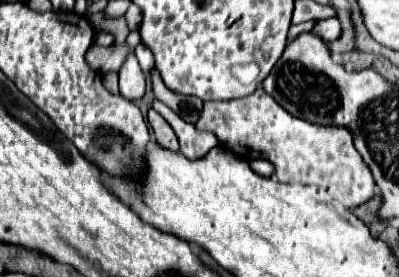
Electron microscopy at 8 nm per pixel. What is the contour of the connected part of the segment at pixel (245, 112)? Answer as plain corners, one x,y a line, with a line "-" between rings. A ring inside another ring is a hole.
259,87
249,97
231,99
231,101
207,101
203,105
203,113
197,121
197,129
215,133
217,139
221,141
221,145
225,145
225,147
233,147
235,143
243,141
251,151
263,153
263,157
275,165
275,179
277,181
301,183
301,185
323,185
327,189
327,193
333,199
337,199
341,205
345,205
347,209
357,207
357,205
361,205
373,197
375,181
371,177
367,163
363,161
363,157
359,155
359,151
353,145
353,135
349,133
349,129
345,129
345,127
321,127
321,125
301,121
301,119
289,115
281,105
277,105
277,101
271,95
267,95
263,91
263,87

